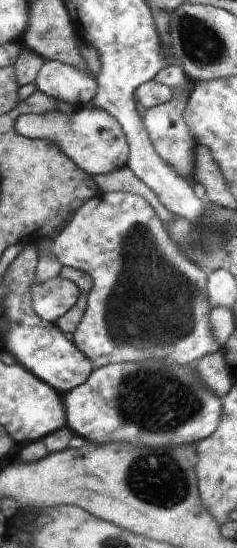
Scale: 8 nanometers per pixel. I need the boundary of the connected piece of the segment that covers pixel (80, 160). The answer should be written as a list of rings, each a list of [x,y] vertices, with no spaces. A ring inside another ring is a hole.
[[[92,104],[75,108],[70,114],[63,114],[59,110],[46,114],[26,114],[16,123],[16,130],[28,139],[46,138],[54,142],[58,150],[62,150],[90,176],[106,174],[127,166],[129,142],[121,124],[106,110],[100,110]]]

